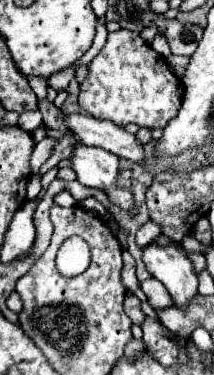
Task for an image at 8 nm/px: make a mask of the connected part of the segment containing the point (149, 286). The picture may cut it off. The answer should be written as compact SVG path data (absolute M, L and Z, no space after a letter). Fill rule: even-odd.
M154 278L144 280L144 282L140 284L140 288L142 288L142 292L146 294L146 298L148 298L150 306L154 306L154 308L158 308L158 310L162 310L162 308L166 308L166 306L172 306L172 304L174 304L174 302L170 300L170 296L168 296L166 288L164 288L160 282L156 282Z

